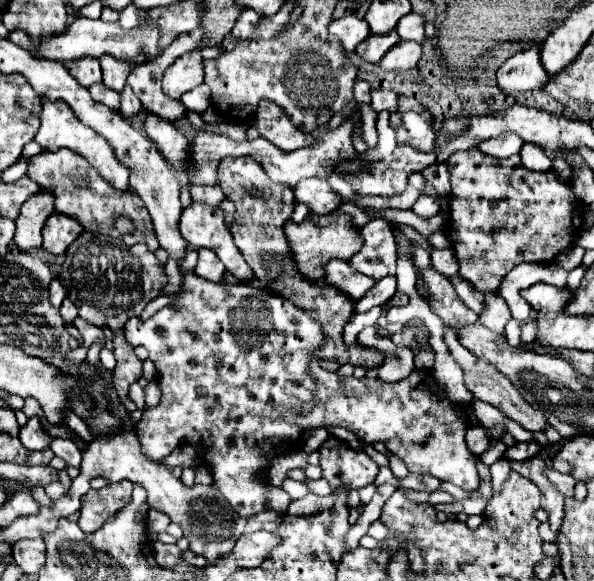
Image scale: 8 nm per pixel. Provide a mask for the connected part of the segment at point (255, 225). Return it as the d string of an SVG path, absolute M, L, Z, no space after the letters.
M224 158L218 168L218 184L222 192L226 194L228 200L234 202L236 206L236 216L230 226L230 232L234 236L236 246L244 254L246 264L254 272L254 278L260 280L266 288L270 288L276 296L282 296L302 310L306 310L320 320L324 332L324 344L318 348L318 356L322 360L336 360L340 366L342 364L352 364L352 366L364 366L364 368L376 368L384 362L384 352L362 346L360 342L354 344L344 344L342 334L344 326L348 324L350 316L354 314L354 300L348 298L344 292L338 288L326 284L326 282L310 282L306 280L294 264L294 256L291 254L286 234L284 234L284 224L292 218L294 214L294 192L292 188L284 184L276 184L264 176L264 170L256 160L252 158Z

